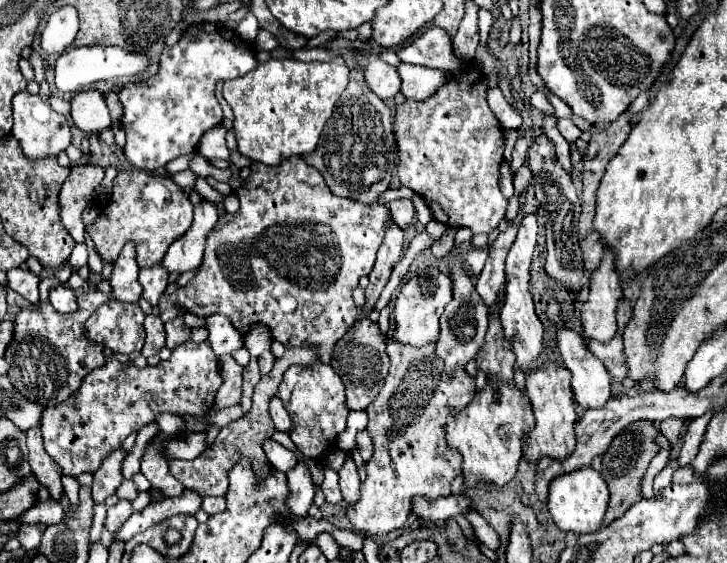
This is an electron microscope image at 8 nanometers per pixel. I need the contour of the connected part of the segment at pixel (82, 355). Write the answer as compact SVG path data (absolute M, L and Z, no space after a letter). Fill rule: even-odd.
M99 290L79 294L79 308L71 314L59 314L49 304L21 310L15 318L15 338L5 352L11 364L7 376L15 390L33 402L53 406L65 402L73 392L77 392L87 374L103 368L107 362L105 346L87 338L85 320L97 310L97 306L101 306L101 302L107 302L110 298L112 299L109 293Z

